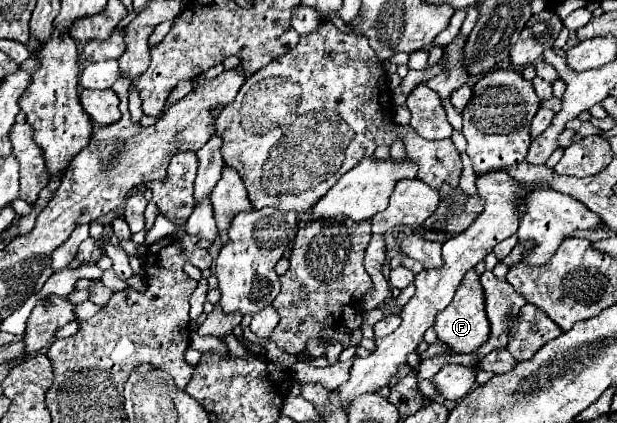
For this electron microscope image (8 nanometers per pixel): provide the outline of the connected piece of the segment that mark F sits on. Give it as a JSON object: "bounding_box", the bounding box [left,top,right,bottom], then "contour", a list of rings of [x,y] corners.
{"bounding_box":[433,271,489,353],"contour":[[[467,271],[467,275],[455,291],[451,305],[437,315],[433,329],[437,333],[437,339],[443,341],[455,353],[475,353],[489,339],[489,321],[485,315],[483,289],[479,283],[479,275],[475,271]]]}

